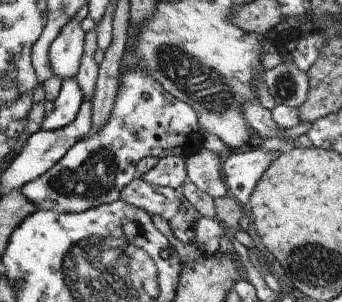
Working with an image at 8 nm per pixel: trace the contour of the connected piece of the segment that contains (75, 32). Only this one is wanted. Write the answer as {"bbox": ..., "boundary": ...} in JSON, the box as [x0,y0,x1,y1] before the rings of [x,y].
{"bbox":[48,16,84,78],"boundary":[[[71,16],[62,26],[57,37],[49,44],[48,62],[53,76],[73,78],[79,67],[84,48],[84,31],[75,16]]]}

